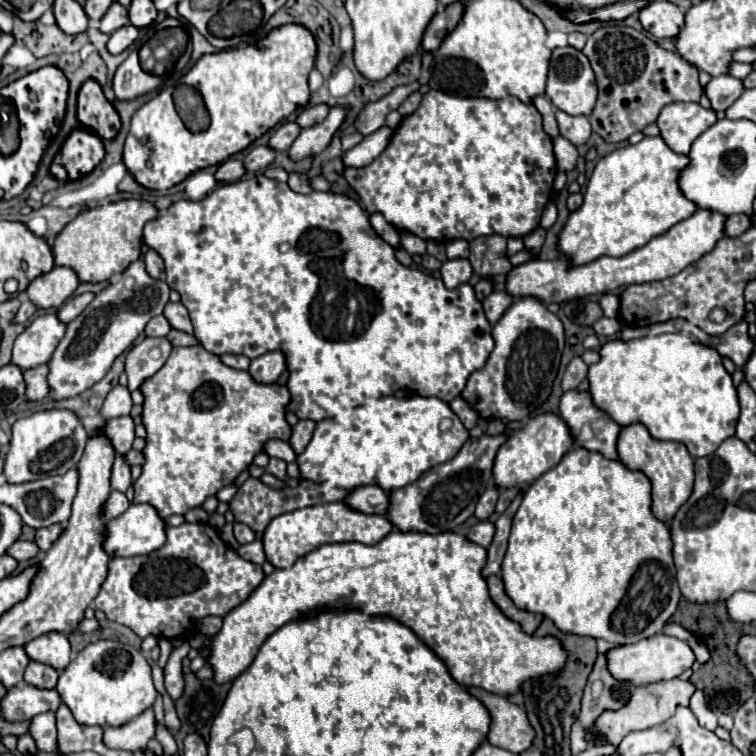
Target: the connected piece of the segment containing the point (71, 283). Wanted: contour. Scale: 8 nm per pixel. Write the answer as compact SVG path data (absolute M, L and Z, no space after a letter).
M56 266L50 272L34 278L26 288L26 296L36 308L58 308L74 294L78 284L78 276L72 268Z

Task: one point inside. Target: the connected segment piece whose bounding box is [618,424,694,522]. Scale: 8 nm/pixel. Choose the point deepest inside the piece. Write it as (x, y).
(670, 468)

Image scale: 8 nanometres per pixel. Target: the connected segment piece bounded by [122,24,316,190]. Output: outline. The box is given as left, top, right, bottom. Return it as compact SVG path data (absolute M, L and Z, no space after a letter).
M286 24L272 30L256 46L242 46L242 48L239 46L214 52L214 54L204 54L190 68L190 72L181 77L181 84L194 86L202 94L210 114L210 126L204 132L196 132L196 134L184 128L176 108L162 106L162 92L160 92L132 116L130 134L124 144L124 158L122 158L124 166L128 168L128 172L134 176L138 184L150 190L168 190L200 168L222 164L230 156L248 148L256 138L266 134L284 118L288 118L296 108L302 108L308 104L310 100L308 74L314 68L314 58L316 58L314 36L304 26L298 26L298 24Z

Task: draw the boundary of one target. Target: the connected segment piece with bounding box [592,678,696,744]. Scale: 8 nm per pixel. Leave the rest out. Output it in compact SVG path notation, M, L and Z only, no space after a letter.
M672 678L672 680L658 682L658 684L648 684L648 686L642 686L642 688L634 688L630 692L626 704L622 708L618 708L618 710L604 710L596 718L596 722L592 724L592 730L602 734L602 738L606 738L608 744L618 744L630 732L646 730L650 726L662 724L664 720L668 720L676 712L678 704L688 706L690 696L692 696L694 690L696 690L694 684L688 682L688 680L682 680L682 678Z

